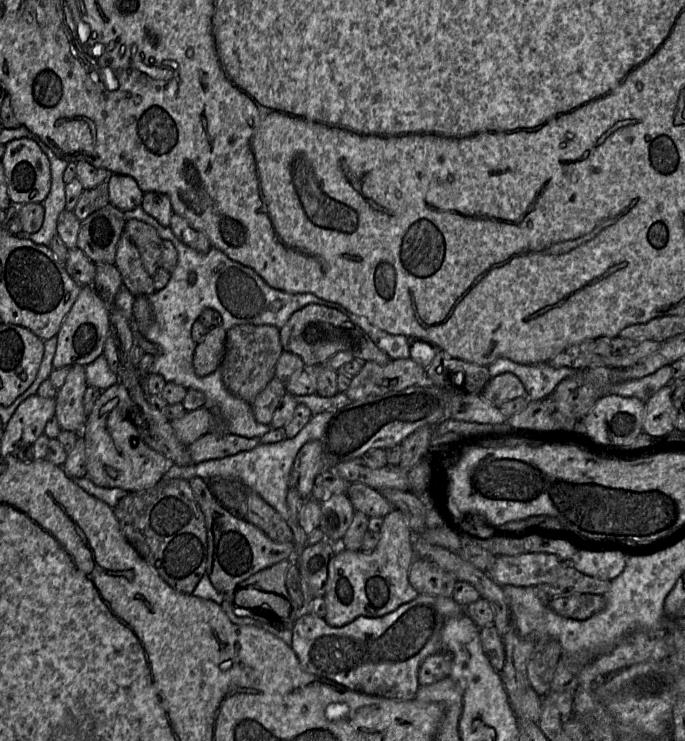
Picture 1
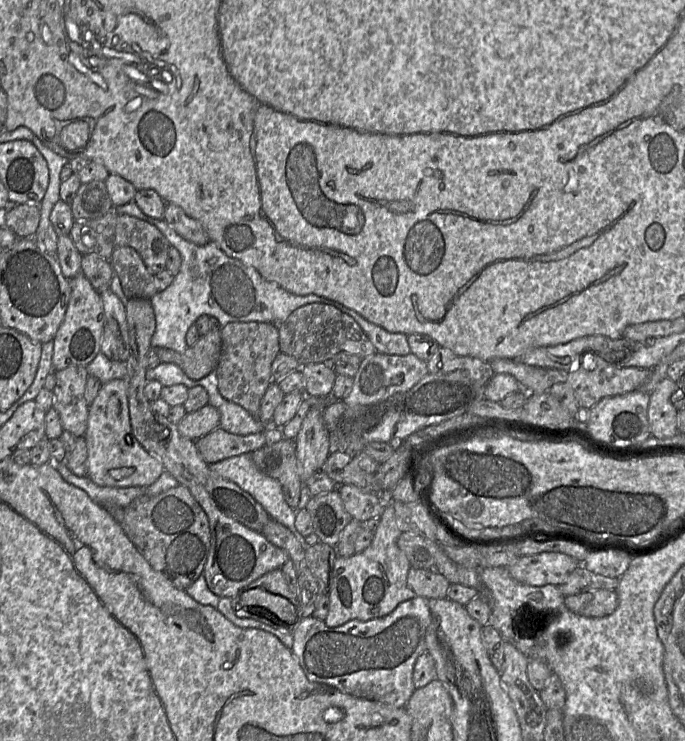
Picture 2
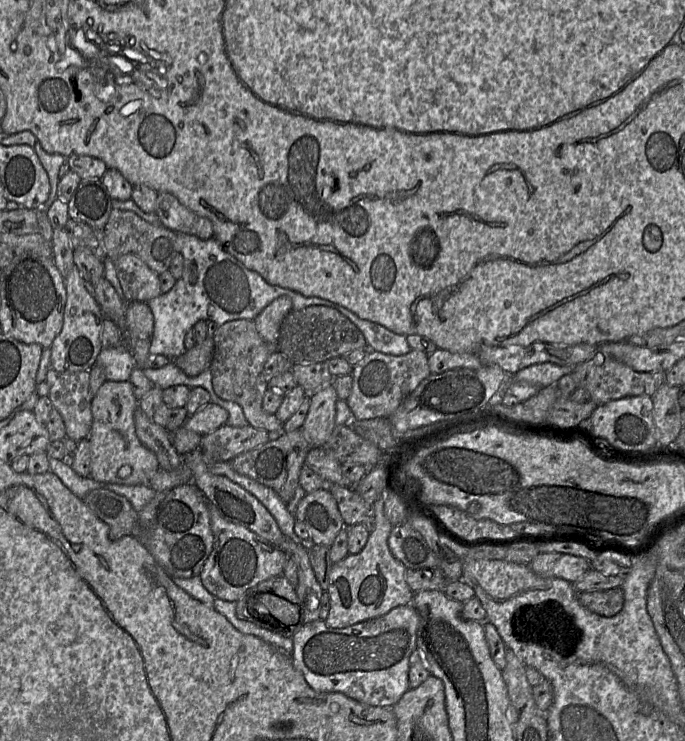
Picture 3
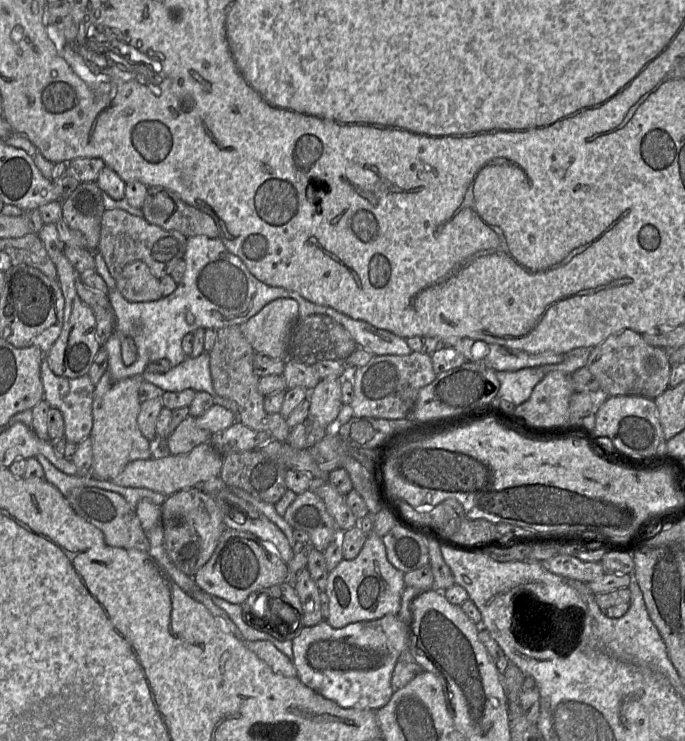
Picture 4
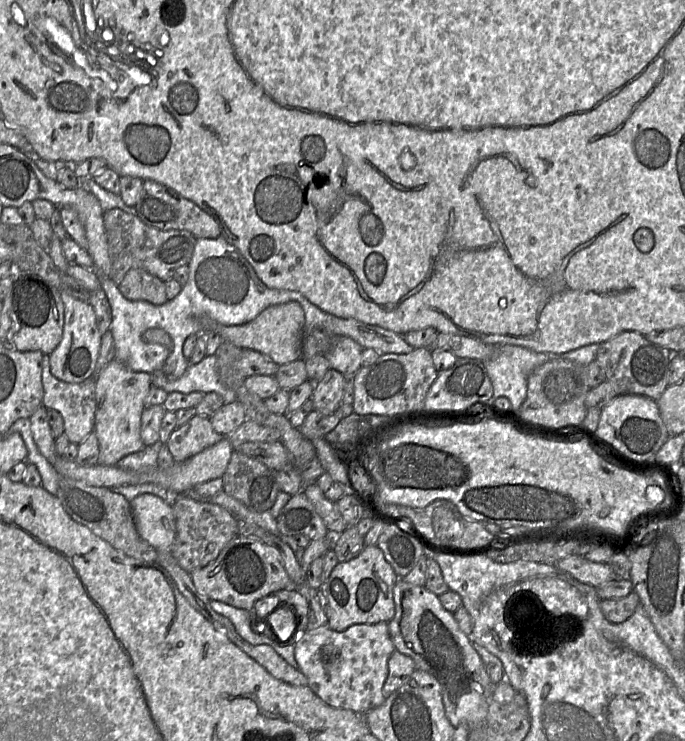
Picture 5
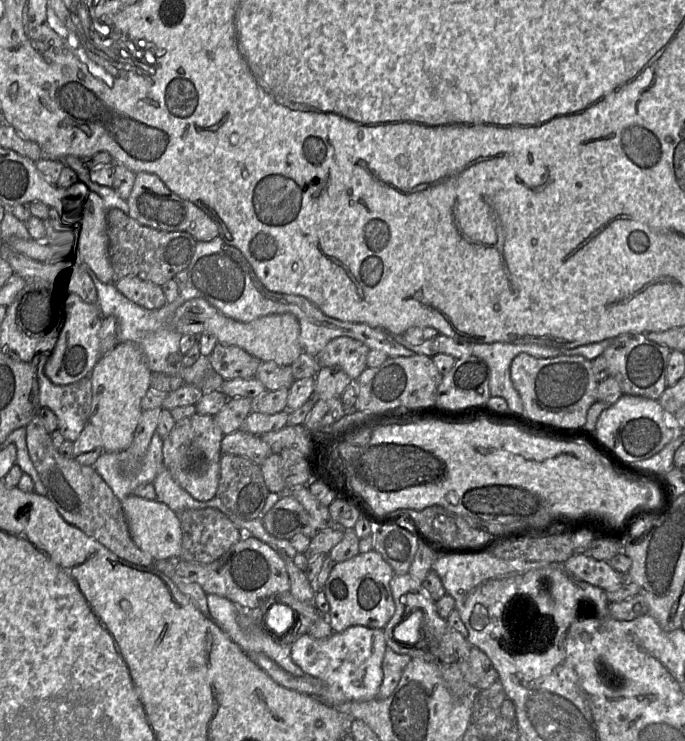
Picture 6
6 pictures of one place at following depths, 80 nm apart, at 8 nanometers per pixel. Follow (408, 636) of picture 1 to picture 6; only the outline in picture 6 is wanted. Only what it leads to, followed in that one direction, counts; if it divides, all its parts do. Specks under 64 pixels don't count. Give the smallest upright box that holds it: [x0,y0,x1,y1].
[291,625,386,706]

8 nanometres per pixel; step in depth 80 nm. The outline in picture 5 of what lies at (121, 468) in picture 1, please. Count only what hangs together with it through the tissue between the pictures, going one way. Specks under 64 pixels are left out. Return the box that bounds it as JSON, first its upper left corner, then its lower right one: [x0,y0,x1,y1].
[94,361,150,466]

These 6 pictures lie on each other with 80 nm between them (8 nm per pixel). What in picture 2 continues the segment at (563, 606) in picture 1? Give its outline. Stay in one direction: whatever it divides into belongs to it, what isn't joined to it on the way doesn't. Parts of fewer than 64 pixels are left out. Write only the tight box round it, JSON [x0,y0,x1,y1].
[564,590,618,617]

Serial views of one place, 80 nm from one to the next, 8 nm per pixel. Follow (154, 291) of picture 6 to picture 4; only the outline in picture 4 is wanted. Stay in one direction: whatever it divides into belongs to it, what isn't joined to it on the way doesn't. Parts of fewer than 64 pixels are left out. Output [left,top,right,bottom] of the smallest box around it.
[116,260,163,302]

